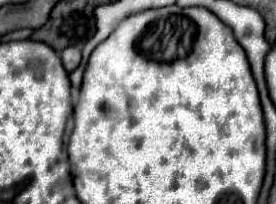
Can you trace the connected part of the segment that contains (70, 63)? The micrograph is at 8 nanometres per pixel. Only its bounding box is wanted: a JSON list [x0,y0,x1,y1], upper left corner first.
[62,46,82,72]

